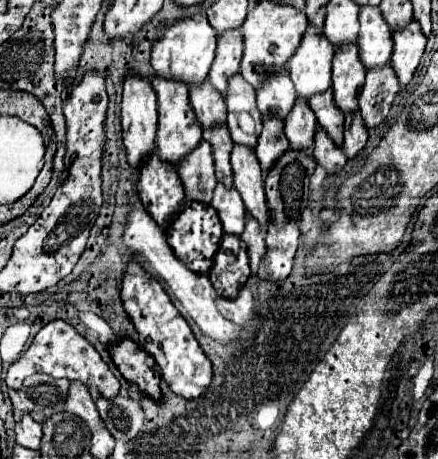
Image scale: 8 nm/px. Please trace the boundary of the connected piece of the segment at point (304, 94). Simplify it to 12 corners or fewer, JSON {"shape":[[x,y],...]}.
{"shape":[[308,26],[288,62],[298,100],[332,86],[332,46]]}

